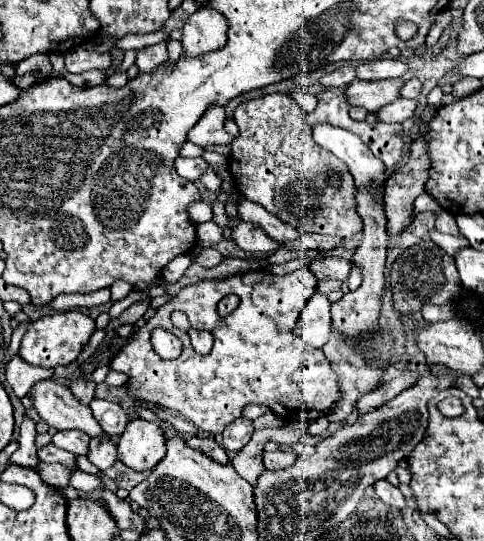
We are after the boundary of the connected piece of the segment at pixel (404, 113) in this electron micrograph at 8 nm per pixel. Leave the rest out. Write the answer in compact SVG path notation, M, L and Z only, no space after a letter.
M397 99L391 105L385 105L383 109L379 109L375 115L383 123L403 123L413 115L415 107L417 107L417 101L413 99Z

